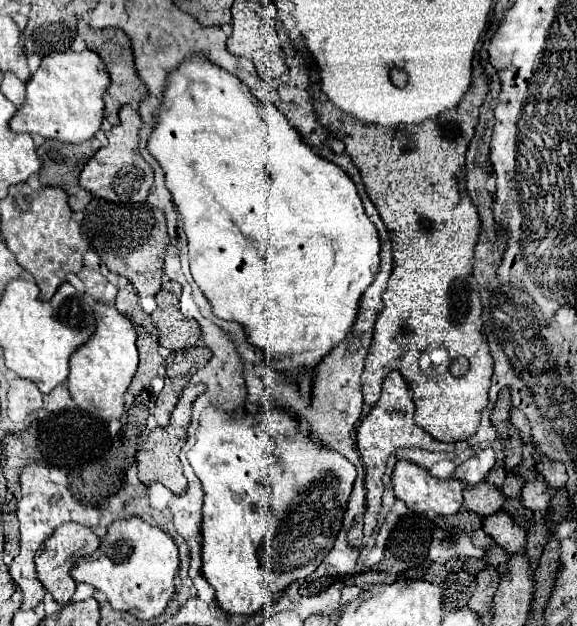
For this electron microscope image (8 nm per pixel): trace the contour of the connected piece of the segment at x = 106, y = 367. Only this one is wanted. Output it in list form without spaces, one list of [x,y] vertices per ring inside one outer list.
[[[103,301],[93,303],[93,315],[97,321],[97,329],[93,337],[89,337],[87,345],[81,345],[81,349],[73,353],[67,387],[79,409],[97,415],[101,419],[121,417],[123,393],[139,363],[137,347],[135,347],[135,337],[137,337],[135,327],[113,305],[107,305]]]

